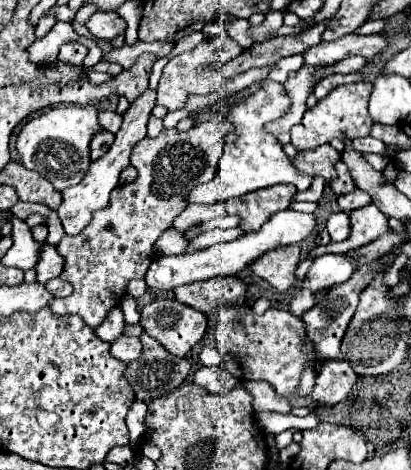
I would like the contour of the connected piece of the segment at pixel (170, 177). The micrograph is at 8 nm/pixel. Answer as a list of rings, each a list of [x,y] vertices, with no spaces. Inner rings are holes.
[[[219,114],[213,120],[193,126],[187,132],[177,132],[175,128],[171,128],[171,130],[165,128],[157,138],[143,138],[139,144],[135,144],[135,148],[131,152],[131,164],[139,172],[137,180],[131,184],[117,186],[115,192],[111,192],[109,206],[93,212],[93,220],[85,226],[85,230],[81,234],[65,236],[57,246],[57,252],[65,260],[65,266],[63,266],[63,272],[59,278],[63,282],[69,282],[75,290],[67,298],[61,298],[61,300],[53,298],[49,304],[51,312],[55,312],[59,316],[77,314],[91,328],[97,328],[99,324],[103,324],[103,320],[107,318],[107,312],[111,312],[111,308],[115,308],[121,302],[123,294],[127,292],[127,282],[133,278],[145,278],[147,268],[151,266],[151,260],[157,258],[155,242],[159,240],[159,236],[165,230],[169,230],[173,226],[173,220],[187,208],[187,204],[183,204],[183,196],[187,196],[187,192],[191,192],[191,188],[195,188],[197,184],[209,182],[215,176],[219,160],[221,160],[223,144],[225,144],[223,140],[229,130],[231,130],[229,120]]]

